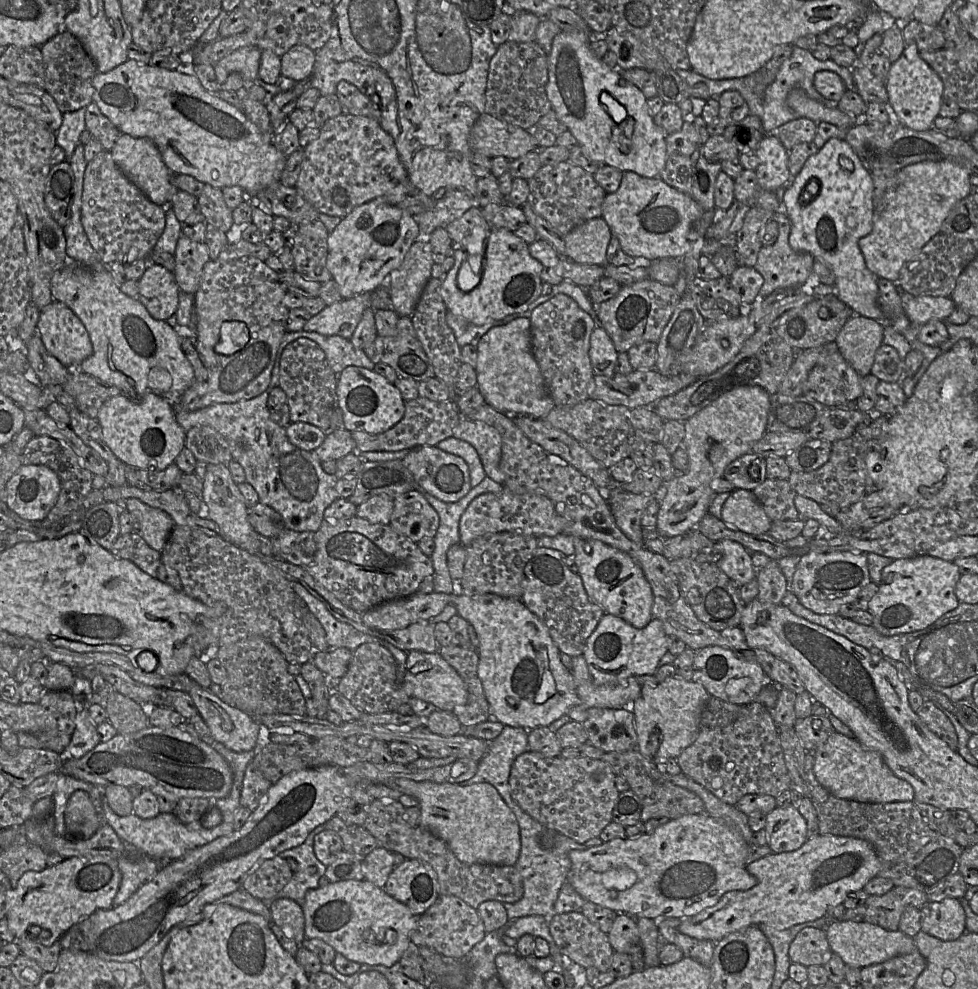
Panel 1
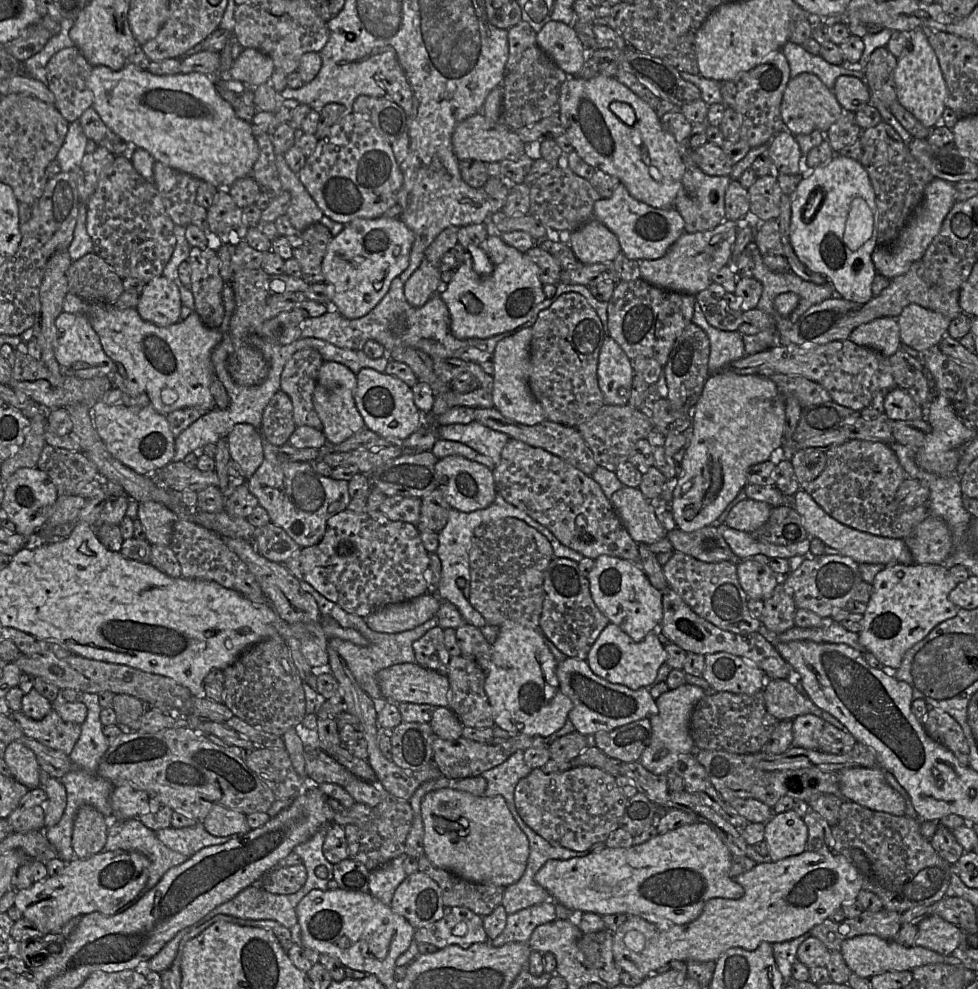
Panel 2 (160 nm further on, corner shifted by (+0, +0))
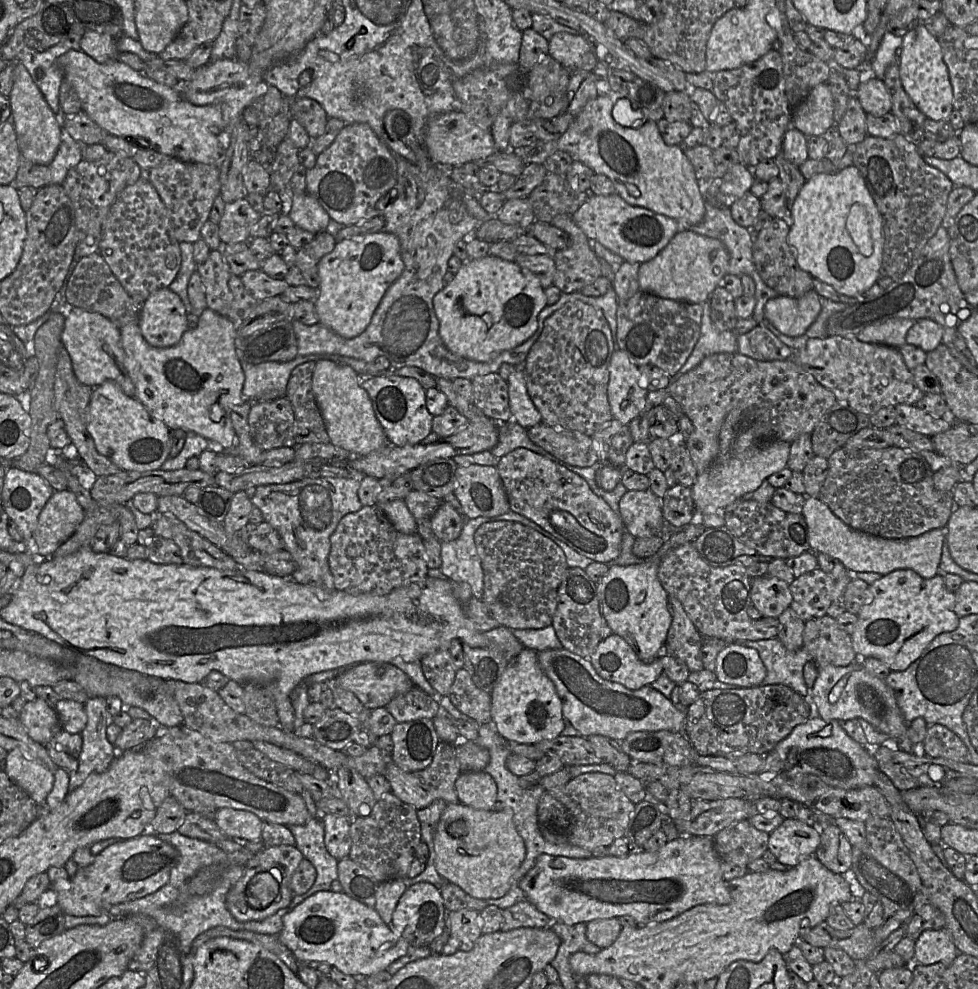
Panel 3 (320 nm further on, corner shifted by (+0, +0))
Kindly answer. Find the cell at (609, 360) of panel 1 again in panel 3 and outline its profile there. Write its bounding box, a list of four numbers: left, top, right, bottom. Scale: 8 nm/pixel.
[607,348,648,425]

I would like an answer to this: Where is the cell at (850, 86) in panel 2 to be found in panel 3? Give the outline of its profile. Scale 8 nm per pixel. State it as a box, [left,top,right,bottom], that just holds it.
[854,78,891,116]

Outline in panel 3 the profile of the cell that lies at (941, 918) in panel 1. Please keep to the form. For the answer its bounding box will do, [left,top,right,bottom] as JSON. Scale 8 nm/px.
[914,929,958,965]

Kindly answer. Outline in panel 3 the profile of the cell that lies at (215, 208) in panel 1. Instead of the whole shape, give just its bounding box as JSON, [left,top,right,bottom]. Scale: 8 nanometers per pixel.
[217,198,261,244]

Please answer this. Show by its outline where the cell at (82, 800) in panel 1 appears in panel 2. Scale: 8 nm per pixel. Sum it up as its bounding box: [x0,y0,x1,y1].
[72,805,111,859]

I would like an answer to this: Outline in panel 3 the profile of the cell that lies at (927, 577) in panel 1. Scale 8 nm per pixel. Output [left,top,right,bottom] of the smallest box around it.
[851,569,960,671]

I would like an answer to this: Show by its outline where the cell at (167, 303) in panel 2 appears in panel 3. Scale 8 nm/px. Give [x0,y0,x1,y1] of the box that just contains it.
[138,288,189,348]

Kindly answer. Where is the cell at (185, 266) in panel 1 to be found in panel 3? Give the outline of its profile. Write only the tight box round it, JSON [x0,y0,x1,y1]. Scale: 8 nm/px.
[196,250,233,316]

